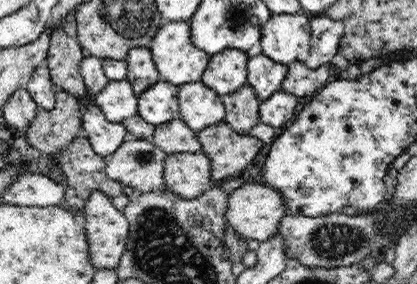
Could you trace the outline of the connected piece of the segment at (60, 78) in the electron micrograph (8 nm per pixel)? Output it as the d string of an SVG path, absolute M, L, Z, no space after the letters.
M61 25L50 34L46 63L53 85L73 94L76 98L88 91L80 74L81 61L84 60L82 46L76 37L67 35Z

